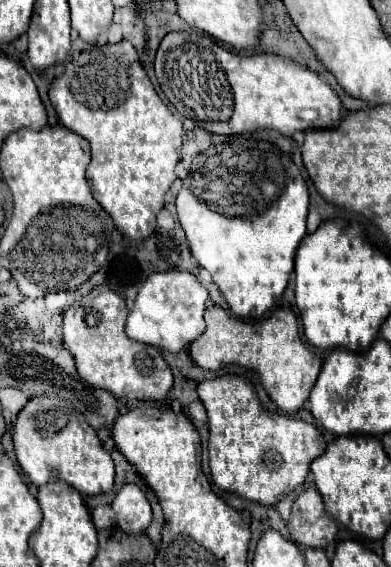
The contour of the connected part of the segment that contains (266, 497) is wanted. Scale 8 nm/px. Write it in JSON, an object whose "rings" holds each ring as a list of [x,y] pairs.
{"rings":[[[242,376],[202,380],[198,384],[198,396],[208,412],[212,480],[224,492],[262,506],[276,506],[296,486],[304,484],[310,464],[326,450],[322,430],[314,424],[264,410],[252,384]]]}

